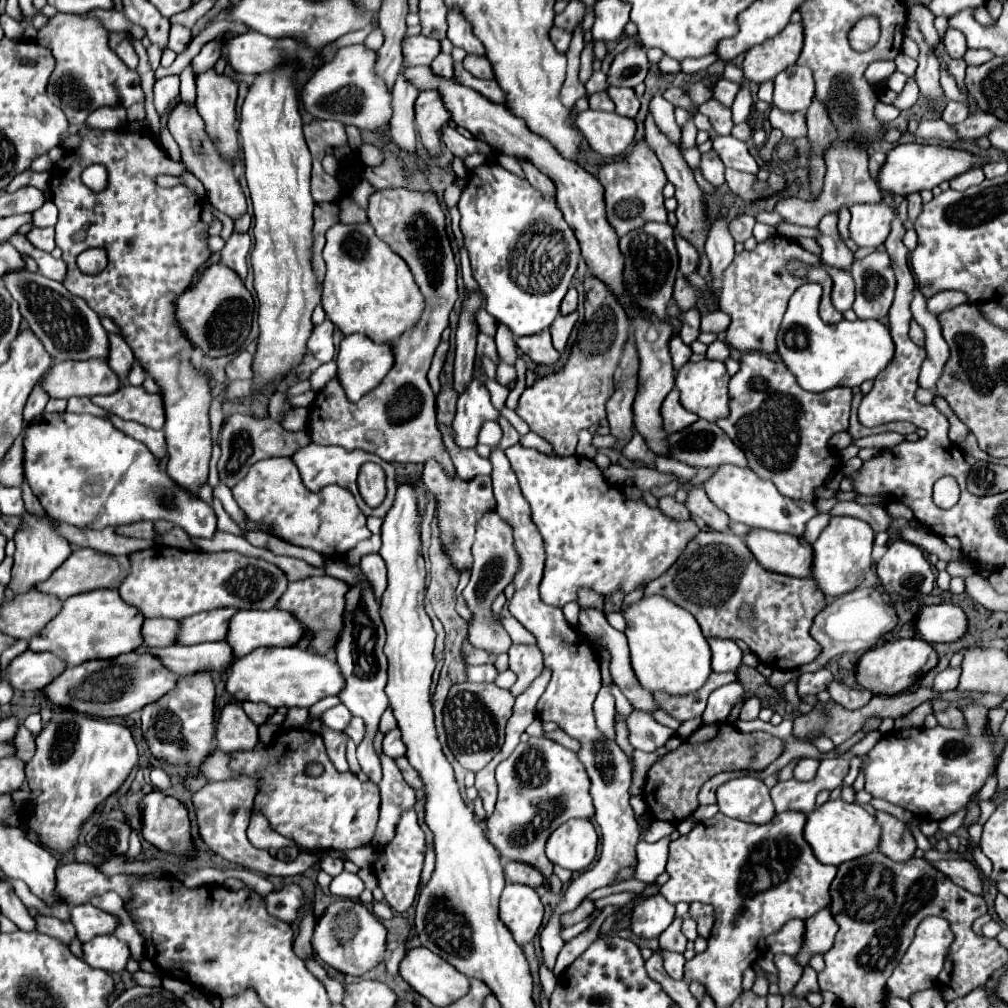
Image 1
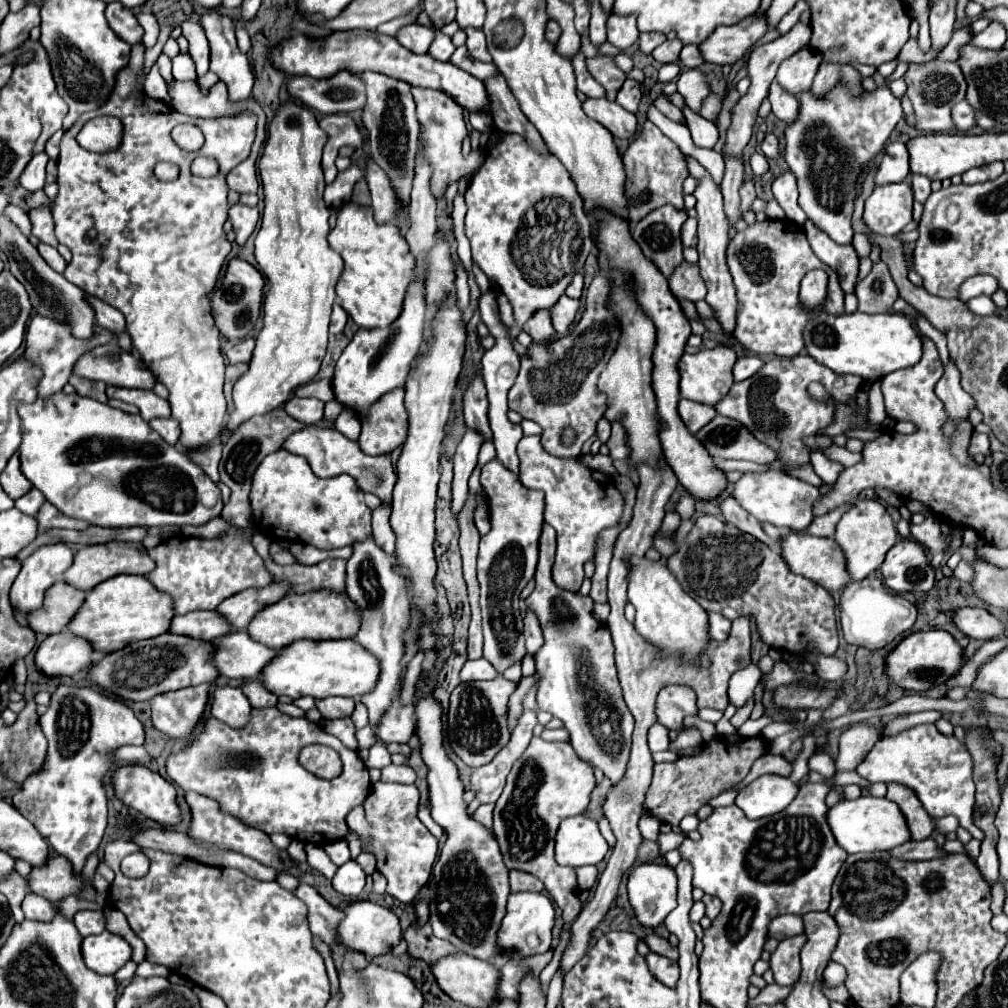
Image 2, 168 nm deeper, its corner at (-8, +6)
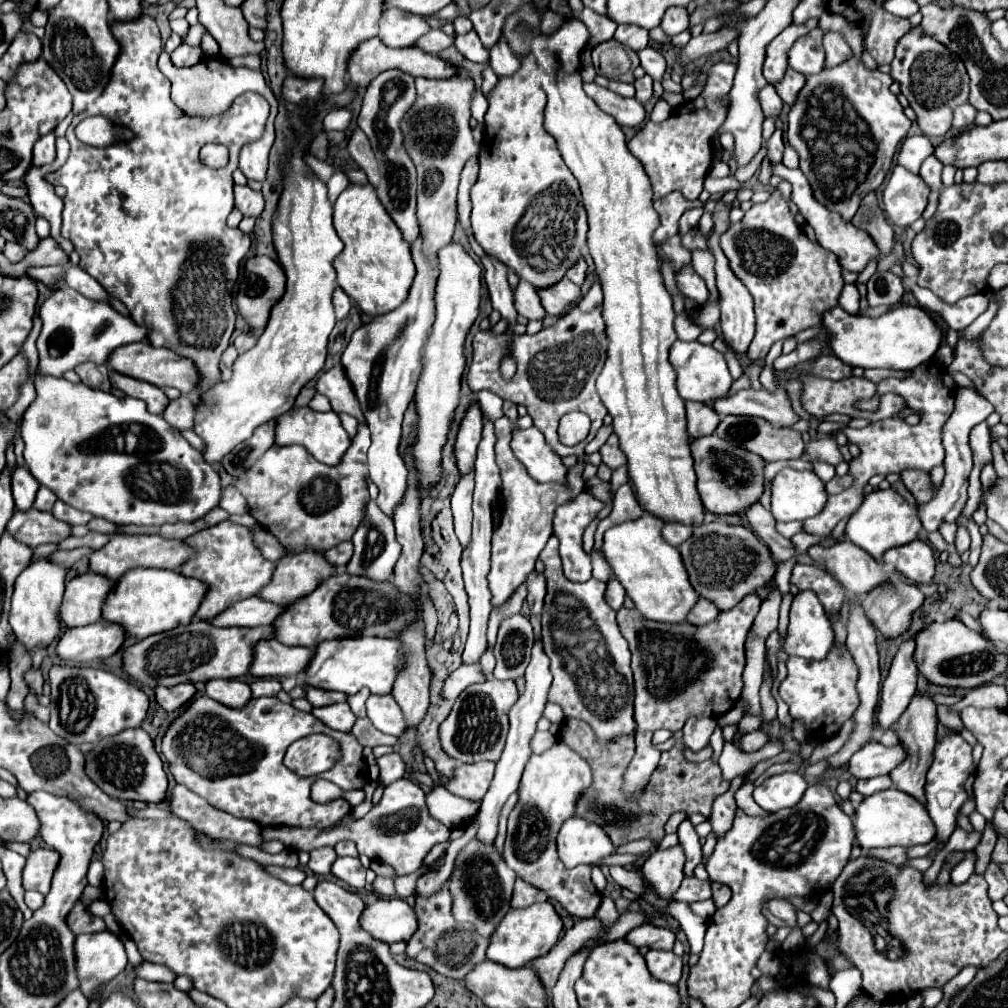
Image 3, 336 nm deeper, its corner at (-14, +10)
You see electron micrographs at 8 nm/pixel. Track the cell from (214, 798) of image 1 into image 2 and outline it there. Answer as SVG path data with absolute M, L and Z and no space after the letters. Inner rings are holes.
M187 791L185 793L185 801L187 805L191 807L191 825L189 825L189 835L191 837L197 837L197 841L209 841L217 847L223 847L223 849L233 849L235 853L241 853L241 855L247 855L267 867L273 867L277 871L283 871L283 869L289 869L293 865L297 865L289 855L287 851L281 851L277 849L269 835L267 833L261 833L259 829L253 829L249 825L243 825L239 819L231 817L231 815L225 815L219 811L219 805L217 801L209 799L209 797L203 797L195 791Z

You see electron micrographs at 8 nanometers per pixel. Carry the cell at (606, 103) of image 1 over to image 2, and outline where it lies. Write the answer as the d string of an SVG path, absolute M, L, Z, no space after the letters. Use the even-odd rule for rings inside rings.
M597 55L593 59L587 59L587 69L607 89L607 99L609 101L616 99L617 91L625 81L625 73L615 65L613 57Z

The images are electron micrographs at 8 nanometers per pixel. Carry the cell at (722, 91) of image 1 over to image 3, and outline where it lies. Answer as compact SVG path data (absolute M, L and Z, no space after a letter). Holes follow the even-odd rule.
M719 29L715 33L701 33L699 37L693 37L685 49L681 51L681 59L683 63L689 63L689 61L697 61L701 57L707 57L711 53L717 53L717 51L723 51L729 47L731 41L735 41L739 37L739 29Z

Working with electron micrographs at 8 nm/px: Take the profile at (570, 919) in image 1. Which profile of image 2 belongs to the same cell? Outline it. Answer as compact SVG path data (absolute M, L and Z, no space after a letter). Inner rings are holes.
M533 737L525 753L515 761L495 805L495 839L501 847L503 863L507 869L521 869L543 881L549 895L561 907L565 923L575 921L581 913L581 899L577 895L575 869L555 861L555 833L563 819L581 815L587 809L593 787L593 769L577 757L569 743L549 743Z

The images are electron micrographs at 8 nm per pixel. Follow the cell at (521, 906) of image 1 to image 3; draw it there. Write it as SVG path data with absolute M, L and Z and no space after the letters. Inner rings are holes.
M549 901L533 903L533 905L521 907L521 909L511 909L503 917L503 921L495 929L495 933L491 935L491 943L487 947L487 959L501 963L505 967L523 967L529 961L533 961L535 957L549 953L549 949L557 943L561 929L563 929L563 921Z

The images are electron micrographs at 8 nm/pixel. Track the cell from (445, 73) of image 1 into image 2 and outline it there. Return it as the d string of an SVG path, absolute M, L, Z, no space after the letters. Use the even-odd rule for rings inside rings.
M437 31L435 33L435 41L429 47L429 55L435 57L435 59L439 59L439 61L449 61L449 57L453 55L453 51L455 51L455 45L453 45L451 37L447 37L445 33Z

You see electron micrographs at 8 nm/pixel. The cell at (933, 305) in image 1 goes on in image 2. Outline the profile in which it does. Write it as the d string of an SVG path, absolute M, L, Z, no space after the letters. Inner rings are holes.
M975 275L971 279L967 279L961 289L959 289L959 299L961 301L969 301L971 297L977 297L977 295L987 295L991 297L995 291L999 289L997 285L997 279L989 277L989 275Z

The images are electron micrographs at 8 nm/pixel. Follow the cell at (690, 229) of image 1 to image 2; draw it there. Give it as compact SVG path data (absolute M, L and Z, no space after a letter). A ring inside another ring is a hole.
M687 157L687 167L691 177L699 179L699 187L695 189L695 197L697 197L697 213L699 213L699 269L701 269L701 277L705 279L707 285L707 297L705 301L713 307L713 315L717 319L717 323L723 327L723 331L727 335L733 335L735 329L735 311L737 311L737 295L735 295L735 285L731 279L731 273L727 269L725 263L725 251L727 251L727 243L729 243L729 223L723 211L723 197L719 187L713 183L711 175L691 157Z

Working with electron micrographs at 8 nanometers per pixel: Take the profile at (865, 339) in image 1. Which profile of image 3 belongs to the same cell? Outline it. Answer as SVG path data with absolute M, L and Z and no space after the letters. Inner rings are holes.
M911 305L889 309L879 317L849 315L841 307L831 309L823 315L823 335L833 355L849 367L899 371L911 371L921 363L931 361L943 339L943 331L935 325L931 315L925 309Z

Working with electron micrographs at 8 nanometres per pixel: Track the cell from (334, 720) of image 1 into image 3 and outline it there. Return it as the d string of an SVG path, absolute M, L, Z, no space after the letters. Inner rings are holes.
M307 689L307 701L313 707L327 707L327 705L335 705L335 703L345 703L347 695L345 693L335 693L335 691L323 691L323 689Z

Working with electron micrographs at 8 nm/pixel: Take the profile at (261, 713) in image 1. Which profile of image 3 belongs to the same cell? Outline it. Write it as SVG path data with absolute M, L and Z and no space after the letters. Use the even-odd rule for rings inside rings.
M257 679L251 683L253 697L271 697L281 691L281 683L277 679Z

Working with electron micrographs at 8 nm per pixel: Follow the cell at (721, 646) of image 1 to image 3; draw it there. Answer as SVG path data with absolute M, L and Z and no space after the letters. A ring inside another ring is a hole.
M699 597L695 609L691 609L691 613L689 613L687 619L689 619L691 625L697 625L697 627L699 627L699 625L707 625L707 623L715 621L717 615L719 615L717 605L711 605L711 601Z

